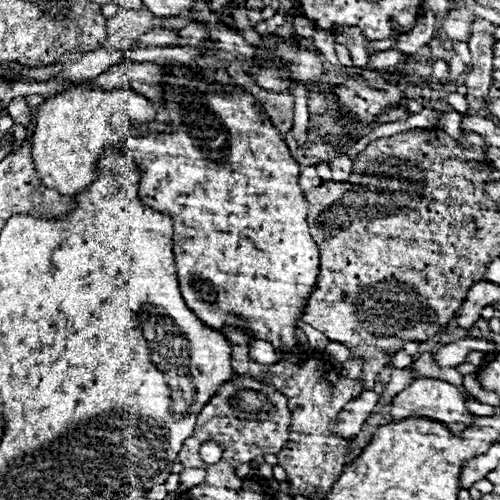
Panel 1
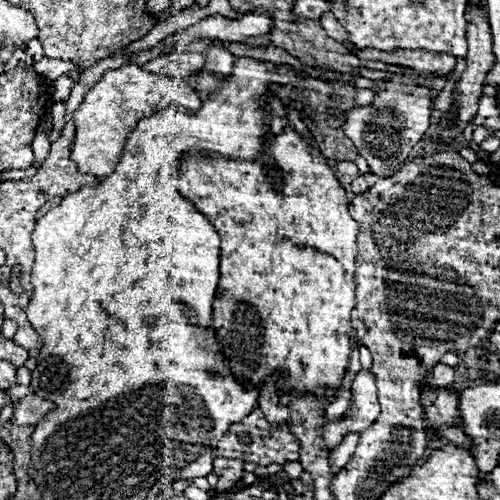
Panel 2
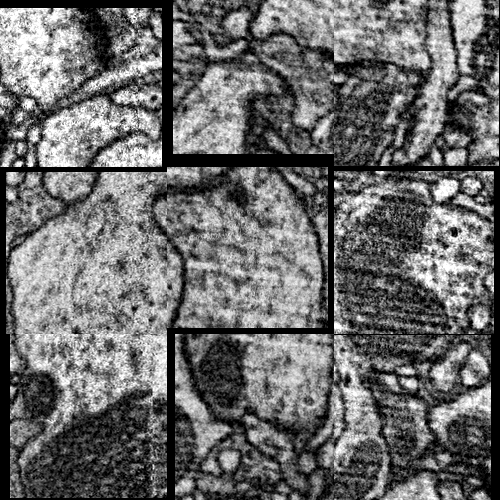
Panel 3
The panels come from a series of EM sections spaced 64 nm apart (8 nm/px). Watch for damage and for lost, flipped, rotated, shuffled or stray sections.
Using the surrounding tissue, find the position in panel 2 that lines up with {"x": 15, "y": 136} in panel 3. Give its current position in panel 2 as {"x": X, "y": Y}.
{"x": 53, "y": 104}

